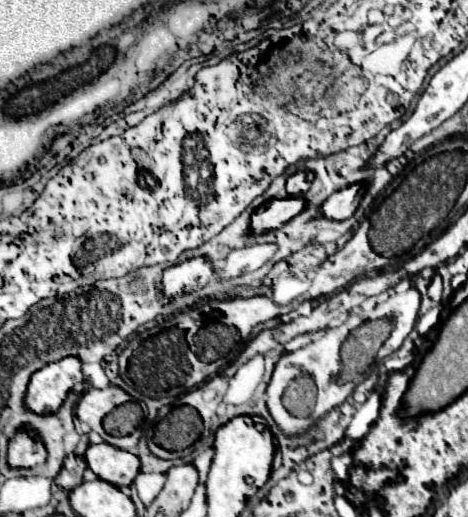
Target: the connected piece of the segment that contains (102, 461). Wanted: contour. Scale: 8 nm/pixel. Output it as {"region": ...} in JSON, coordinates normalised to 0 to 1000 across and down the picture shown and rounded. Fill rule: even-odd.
{"region":[[[229,855],[194,859],[182,874],[182,890],[186,890],[186,901],[212,925],[220,925],[229,932],[241,932],[254,944],[276,940],[288,928],[288,921],[297,913],[297,901],[301,901],[293,878],[246,867]]]}

